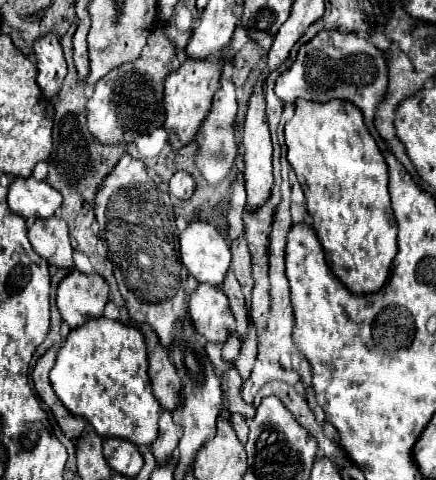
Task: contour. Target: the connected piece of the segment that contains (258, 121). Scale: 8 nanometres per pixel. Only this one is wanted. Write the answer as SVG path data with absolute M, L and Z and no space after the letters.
M261 79L253 91L253 97L249 101L249 111L247 111L247 119L243 123L243 155L245 155L245 187L247 187L247 203L245 209L257 209L259 205L263 205L269 195L271 195L271 185L273 185L273 167L271 167L271 139L269 139L269 127L265 123L265 99L263 99L263 87L261 87Z

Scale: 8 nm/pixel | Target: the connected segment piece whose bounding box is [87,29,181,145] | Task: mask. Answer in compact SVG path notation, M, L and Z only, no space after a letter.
M155 29L135 63L119 65L97 81L95 91L87 101L87 127L91 135L95 135L95 139L105 145L119 145L133 143L139 135L147 135L153 129L159 129L165 121L163 81L171 71L177 71L179 65L181 63L177 59L175 43L169 41L163 29Z

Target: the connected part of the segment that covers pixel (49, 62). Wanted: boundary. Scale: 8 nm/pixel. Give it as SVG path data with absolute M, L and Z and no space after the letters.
M53 33L39 37L37 45L33 45L33 53L37 59L37 69L39 69L37 85L41 87L47 99L53 99L61 89L63 77L67 75L67 63L63 57L59 37L53 37Z

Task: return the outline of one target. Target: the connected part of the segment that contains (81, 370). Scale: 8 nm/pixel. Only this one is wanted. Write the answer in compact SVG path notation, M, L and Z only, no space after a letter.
M97 317L89 319L81 327L71 329L67 341L57 351L57 361L49 373L49 379L53 391L63 401L63 405L73 415L85 417L101 437L119 437L135 445L151 445L157 439L157 421L161 415L161 405L151 393L147 367L149 367L149 357L143 333L121 321Z

